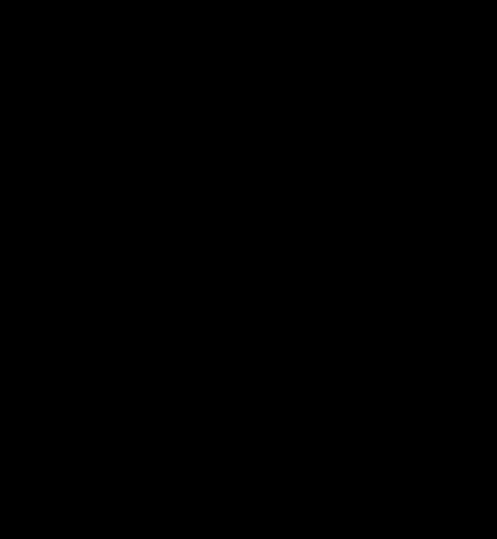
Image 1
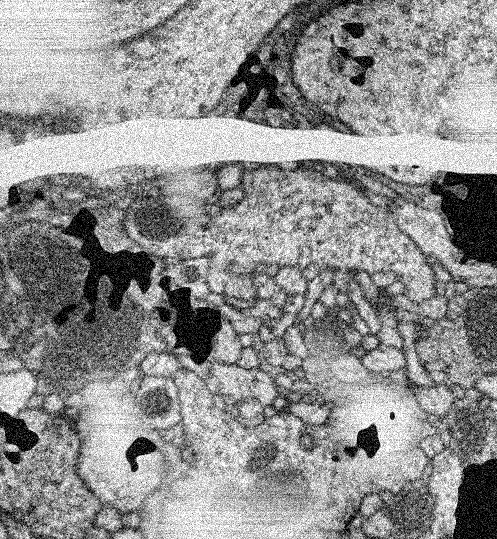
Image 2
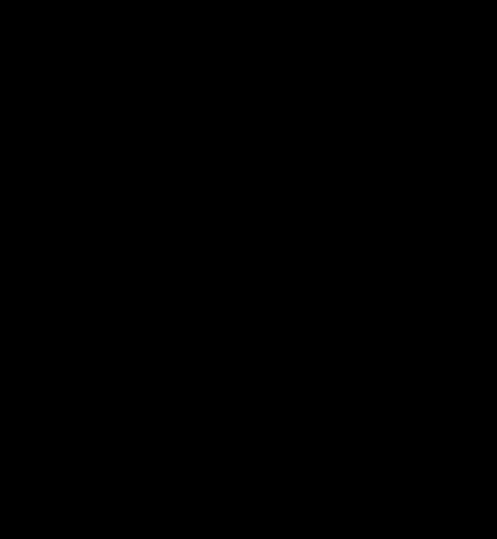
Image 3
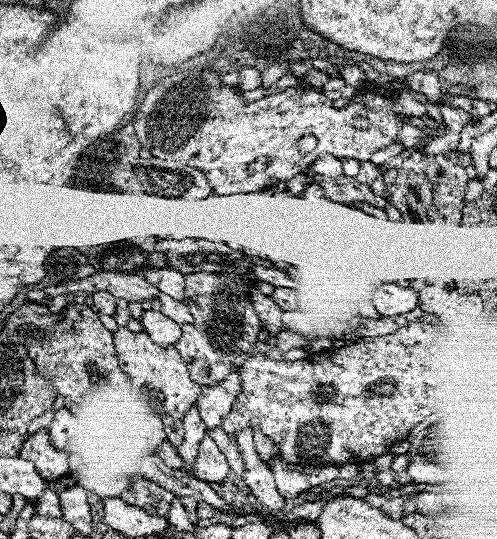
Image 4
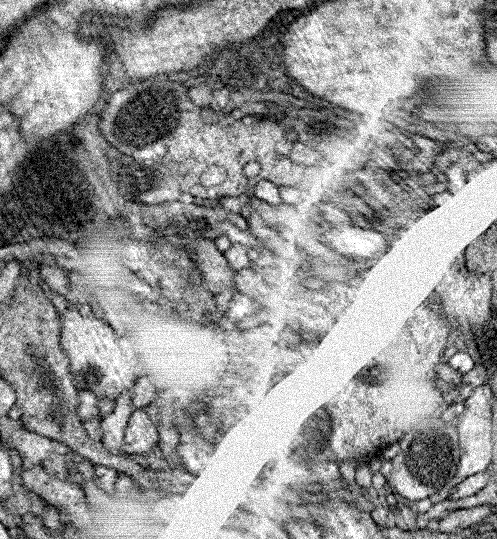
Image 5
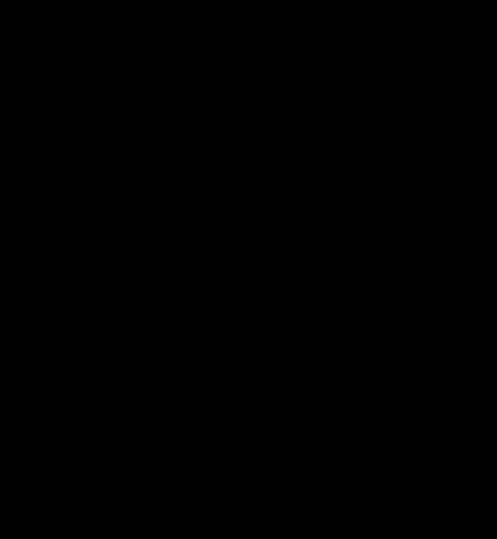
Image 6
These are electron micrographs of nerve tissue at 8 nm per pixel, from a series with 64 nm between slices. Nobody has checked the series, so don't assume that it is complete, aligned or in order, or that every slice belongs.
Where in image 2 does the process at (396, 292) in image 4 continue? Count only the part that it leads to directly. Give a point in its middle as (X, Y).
(384, 359)

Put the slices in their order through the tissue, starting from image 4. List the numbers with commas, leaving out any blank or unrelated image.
4, 5, 2

